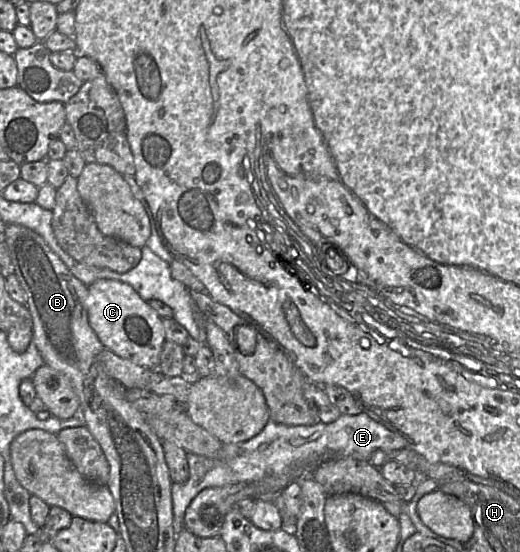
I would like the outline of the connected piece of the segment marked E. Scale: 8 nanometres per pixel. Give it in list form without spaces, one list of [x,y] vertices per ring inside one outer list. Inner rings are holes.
[[[363,412],[358,415],[340,415],[334,422],[317,422],[314,425],[283,425],[269,420],[264,428],[251,439],[234,444],[223,444],[218,455],[215,457],[204,457],[187,452],[189,479],[185,483],[173,483],[171,487],[175,535],[177,536],[184,528],[184,517],[188,506],[206,488],[222,487],[244,481],[259,481],[266,476],[282,472],[297,461],[308,461],[308,464],[313,464],[313,469],[315,469],[319,464],[328,460],[352,457],[370,460],[373,465],[379,468],[384,462],[389,461],[384,459],[384,452],[400,450],[406,447],[407,441],[402,435]]]

